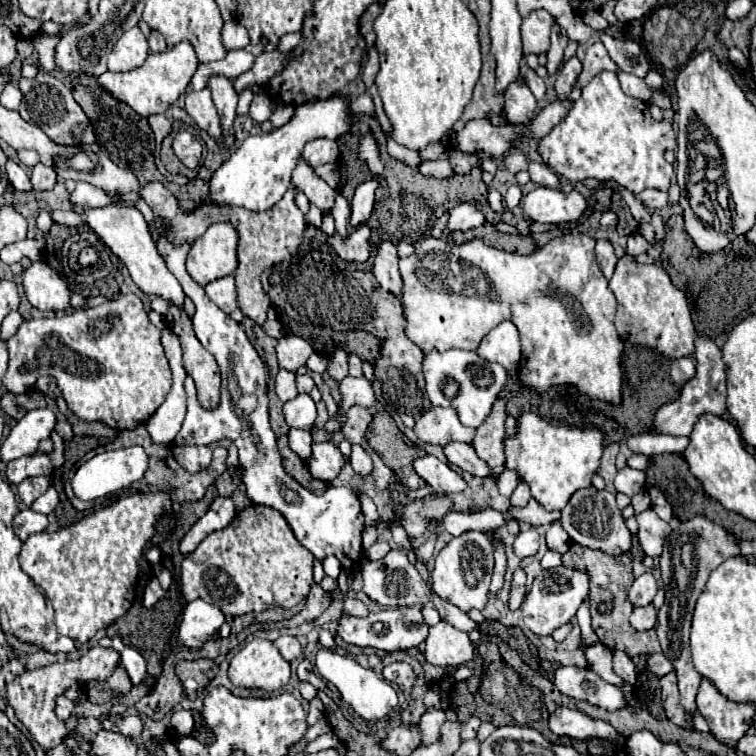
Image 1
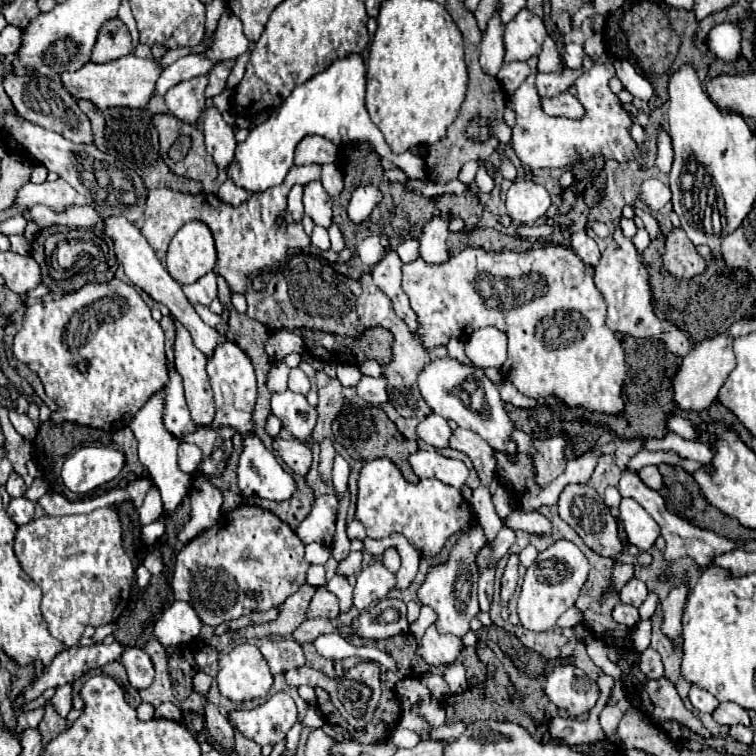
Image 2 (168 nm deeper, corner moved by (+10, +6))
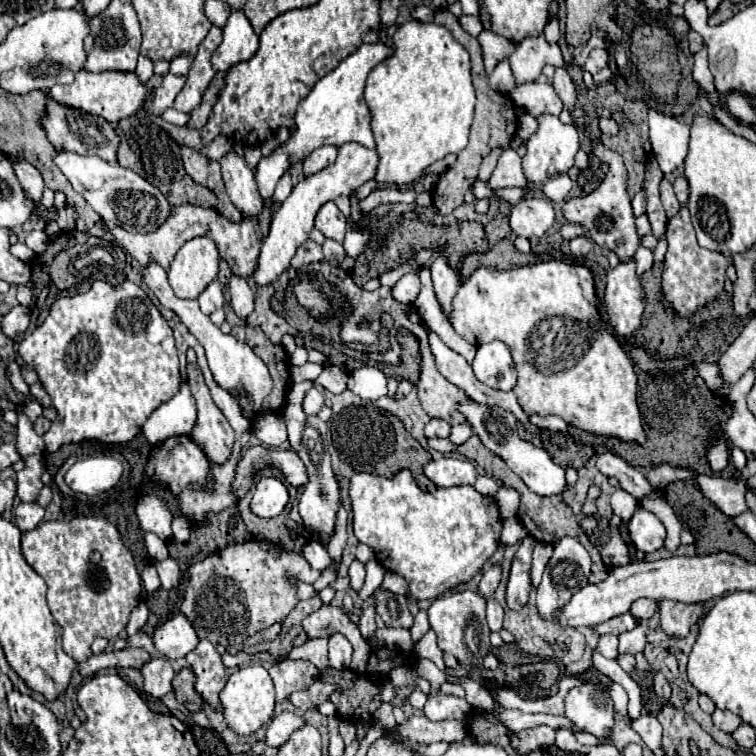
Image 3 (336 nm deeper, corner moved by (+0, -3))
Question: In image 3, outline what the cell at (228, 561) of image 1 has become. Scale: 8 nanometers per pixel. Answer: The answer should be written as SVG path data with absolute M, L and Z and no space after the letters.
M249 540L245 544L229 544L225 550L215 552L213 556L205 558L203 562L197 562L189 568L189 584L181 602L181 614L191 622L195 628L197 636L203 640L211 640L213 644L221 646L239 646L243 644L249 636L255 632L261 632L269 628L275 622L283 622L285 616L295 608L299 602L295 596L295 588L289 586L285 574L291 572L297 580L313 584L321 572L313 570L307 560L301 554L295 552L285 552L279 546L273 546L271 542L259 542L259 540Z

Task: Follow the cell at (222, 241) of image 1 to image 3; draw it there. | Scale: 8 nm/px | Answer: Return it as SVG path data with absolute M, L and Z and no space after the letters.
M201 236L183 244L175 254L167 276L179 298L197 298L219 272L219 252L213 240Z

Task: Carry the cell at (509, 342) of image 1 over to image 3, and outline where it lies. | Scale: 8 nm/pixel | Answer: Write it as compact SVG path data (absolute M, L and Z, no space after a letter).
M489 342L477 348L473 360L473 372L479 382L489 388L509 392L517 384L517 372L509 348L503 342Z

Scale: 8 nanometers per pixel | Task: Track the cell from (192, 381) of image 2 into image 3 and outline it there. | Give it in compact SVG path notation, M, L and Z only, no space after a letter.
M191 348L187 350L187 376L191 392L197 400L197 422L193 426L191 438L199 442L213 464L221 466L229 460L233 450L233 428L227 424L223 412L219 412L219 408L213 404Z

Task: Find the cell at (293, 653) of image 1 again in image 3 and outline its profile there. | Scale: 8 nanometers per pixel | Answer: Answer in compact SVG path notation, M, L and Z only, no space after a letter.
M285 658L269 668L269 676L277 692L277 702L283 702L291 696L291 692L309 688L319 678L319 670L307 660Z

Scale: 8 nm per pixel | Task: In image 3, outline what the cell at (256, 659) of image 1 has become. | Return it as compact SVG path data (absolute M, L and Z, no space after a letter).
M259 664L247 666L247 668L241 668L241 670L233 672L229 676L225 688L221 690L219 700L221 700L221 706L223 706L223 718L225 718L227 726L239 736L253 734L263 724L267 724L271 720L271 716L273 716L275 690L273 690L269 672Z

